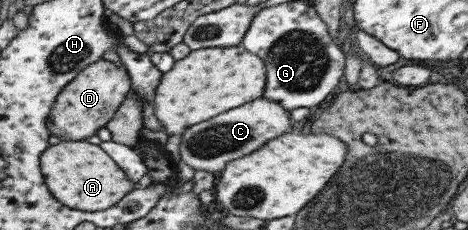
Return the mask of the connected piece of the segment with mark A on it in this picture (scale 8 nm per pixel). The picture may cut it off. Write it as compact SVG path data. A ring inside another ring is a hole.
M62 142L47 146L39 157L40 173L50 195L60 204L83 212L104 211L114 206L135 184L106 156L99 146L88 142Z

